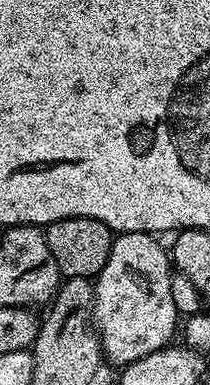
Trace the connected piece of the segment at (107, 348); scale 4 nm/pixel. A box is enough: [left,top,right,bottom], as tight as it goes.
[94,232,180,368]

